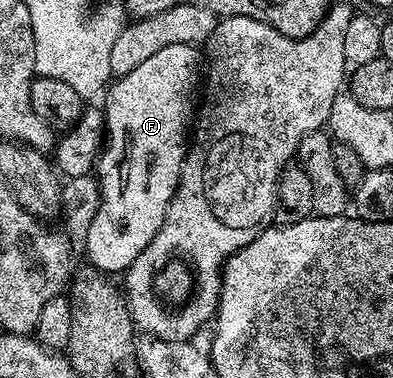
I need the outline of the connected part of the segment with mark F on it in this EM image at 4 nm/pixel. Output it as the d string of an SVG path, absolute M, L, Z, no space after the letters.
M168 45L168 49L160 49L160 53L148 57L148 61L143 61L137 69L132 69L132 73L117 76L107 86L104 92L106 137L97 162L100 171L102 167L102 175L97 176L100 198L92 225L88 225L84 233L86 255L90 258L91 268L102 273L125 273L160 229L168 205L178 188L182 162L186 160L199 91L200 51L198 47L188 45Z

